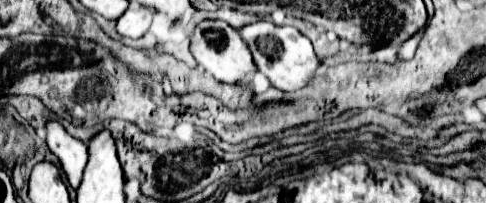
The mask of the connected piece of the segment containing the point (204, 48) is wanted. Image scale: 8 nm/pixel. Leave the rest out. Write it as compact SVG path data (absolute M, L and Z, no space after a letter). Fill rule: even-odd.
M206 19L206 21L198 23L196 29L194 29L194 41L190 45L190 51L192 51L194 59L196 59L196 63L218 81L248 83L254 77L256 65L252 61L252 55L248 51L246 43L242 41L240 33L234 27L230 27L228 23L224 23L224 21Z

